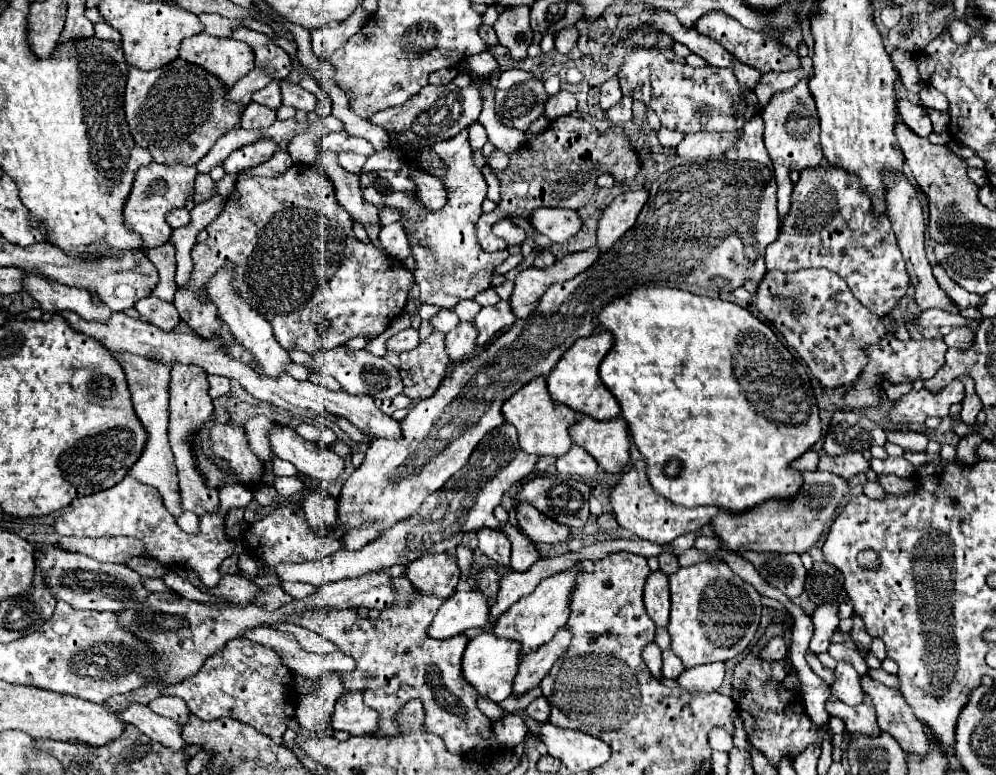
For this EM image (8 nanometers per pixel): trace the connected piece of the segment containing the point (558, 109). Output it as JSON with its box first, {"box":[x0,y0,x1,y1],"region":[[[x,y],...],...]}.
{"box":[543,91,576,119],"region":[[[559,91],[549,98],[543,115],[549,119],[558,119],[558,117],[568,115],[572,111],[576,111],[576,97],[568,91]]]}

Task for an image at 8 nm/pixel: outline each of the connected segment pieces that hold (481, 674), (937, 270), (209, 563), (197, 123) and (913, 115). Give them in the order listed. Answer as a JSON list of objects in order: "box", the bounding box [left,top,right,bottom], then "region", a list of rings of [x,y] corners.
[{"box":[462,633,520,703],"region":[[[484,633],[484,635],[470,639],[466,645],[464,655],[462,655],[462,677],[468,685],[472,685],[476,689],[478,697],[500,703],[512,693],[512,679],[516,675],[518,663],[520,663],[518,643]]]},{"box":[934,265,980,309],"region":[[[934,265],[934,277],[936,277],[938,285],[944,289],[944,293],[946,293],[960,309],[976,307],[976,303],[980,303],[980,295],[968,293],[968,291],[964,291],[958,283],[952,283],[952,279],[948,279],[948,275],[944,275],[944,269],[942,269],[940,265]]]},{"box":[56,475,252,587],"region":[[[126,475],[118,485],[74,499],[68,513],[56,519],[56,531],[68,537],[118,537],[118,535],[132,535],[144,541],[148,549],[148,557],[164,563],[164,565],[186,565],[198,573],[204,585],[214,587],[222,575],[218,571],[220,563],[234,555],[236,539],[230,539],[224,531],[224,515],[232,507],[246,507],[252,501],[252,489],[244,485],[226,485],[220,489],[220,511],[212,515],[200,517],[200,533],[188,535],[178,525],[176,519],[168,513],[162,503],[160,493],[156,487],[144,485],[130,475]]]},{"box":[124,59,244,165],"region":[[[182,59],[156,71],[130,67],[124,93],[124,113],[130,135],[138,147],[152,153],[156,163],[196,165],[242,117],[244,107],[226,101],[224,95],[226,89],[216,77]]]},{"box":[898,99,932,137],"region":[[[898,99],[898,113],[900,113],[902,123],[908,129],[912,129],[916,135],[928,137],[932,133],[930,117],[928,117],[928,113],[920,105],[910,103],[908,99]]]}]

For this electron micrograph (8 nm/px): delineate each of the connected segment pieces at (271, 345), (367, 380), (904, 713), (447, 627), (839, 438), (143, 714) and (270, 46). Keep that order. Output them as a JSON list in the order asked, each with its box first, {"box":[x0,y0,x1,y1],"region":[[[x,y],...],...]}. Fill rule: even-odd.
[{"box":[206,263,290,375],"region":[[[228,263],[226,267],[218,269],[218,271],[212,275],[212,279],[210,279],[208,285],[206,285],[206,287],[208,287],[208,297],[212,299],[212,303],[216,303],[218,313],[220,313],[220,319],[230,327],[232,335],[252,353],[252,359],[254,359],[252,363],[262,365],[262,369],[264,369],[266,375],[278,375],[278,373],[284,371],[284,365],[290,361],[288,351],[284,351],[284,349],[280,347],[280,343],[276,341],[270,323],[268,323],[256,309],[252,309],[252,307],[240,297],[240,293],[236,293],[234,283],[232,283],[232,279],[234,279],[234,273],[232,273],[232,271],[234,271],[234,267],[232,267],[232,263]]]},{"box":[312,345,404,399],"region":[[[340,345],[340,347],[334,347],[330,351],[316,351],[316,353],[312,353],[312,357],[314,357],[316,371],[332,375],[334,379],[340,381],[342,389],[352,393],[352,395],[364,393],[364,395],[372,395],[374,399],[378,399],[378,395],[380,397],[400,395],[404,389],[404,383],[400,379],[398,369],[392,363],[388,363],[386,359],[372,355],[370,351],[364,351],[364,349],[358,351],[358,349],[350,349],[346,345]]]},{"box":[860,673,928,755],"region":[[[868,673],[860,677],[860,685],[862,691],[870,695],[876,707],[876,719],[880,729],[890,733],[906,753],[924,755],[928,751],[928,739],[924,735],[922,723],[912,713],[902,693],[874,681]]]},{"box":[428,591,490,639],"region":[[[458,591],[442,603],[428,627],[428,635],[432,639],[448,639],[470,627],[490,627],[488,603],[478,591]]]},{"box":[824,411,886,455],"region":[[[838,411],[826,433],[824,453],[826,455],[842,455],[842,453],[864,453],[872,445],[884,445],[886,433],[884,429],[874,423],[872,419],[852,413],[852,411]]]},{"box":[122,703,186,751],"region":[[[134,703],[126,711],[122,711],[122,719],[124,719],[124,723],[132,723],[144,735],[148,735],[150,739],[168,747],[170,751],[182,751],[186,747],[186,743],[182,739],[182,727],[168,717],[156,715],[148,705]]]},{"box":[232,27,292,79],"region":[[[246,27],[234,29],[232,37],[248,43],[252,47],[254,57],[256,57],[256,67],[268,71],[268,75],[272,79],[284,79],[292,71],[292,63],[290,63],[288,53],[284,49],[280,49],[278,45],[274,45],[270,37],[256,33],[252,29],[246,29]]]}]

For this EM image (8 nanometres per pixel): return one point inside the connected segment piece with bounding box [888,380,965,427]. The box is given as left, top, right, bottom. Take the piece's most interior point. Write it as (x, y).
(916, 407)

